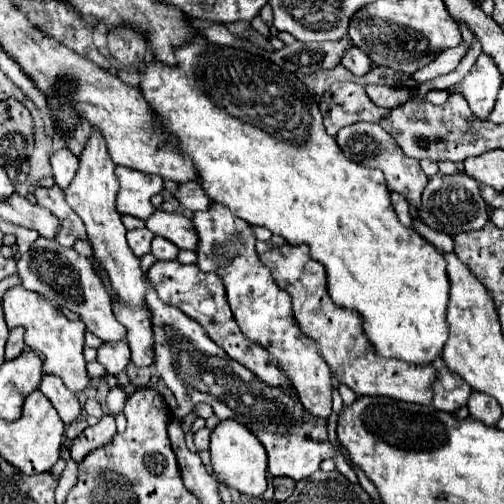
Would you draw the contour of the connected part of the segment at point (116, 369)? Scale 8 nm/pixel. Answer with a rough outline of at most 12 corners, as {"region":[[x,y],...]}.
{"region":[[127,340],[103,342],[97,362],[113,376],[129,364]]}

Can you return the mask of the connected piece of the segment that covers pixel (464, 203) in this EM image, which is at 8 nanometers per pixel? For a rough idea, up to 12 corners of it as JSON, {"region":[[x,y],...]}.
{"region":[[467,174],[429,178],[419,218],[451,236],[487,222]]}

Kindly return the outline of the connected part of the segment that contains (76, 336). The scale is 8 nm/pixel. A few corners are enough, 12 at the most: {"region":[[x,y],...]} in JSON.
{"region":[[23,286],[3,296],[9,328],[73,394],[91,386],[85,328]]}

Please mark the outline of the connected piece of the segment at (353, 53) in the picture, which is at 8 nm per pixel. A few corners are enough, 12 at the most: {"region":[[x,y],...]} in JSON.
{"region":[[349,48],[341,64],[355,76],[371,70],[371,60],[359,50]]}

